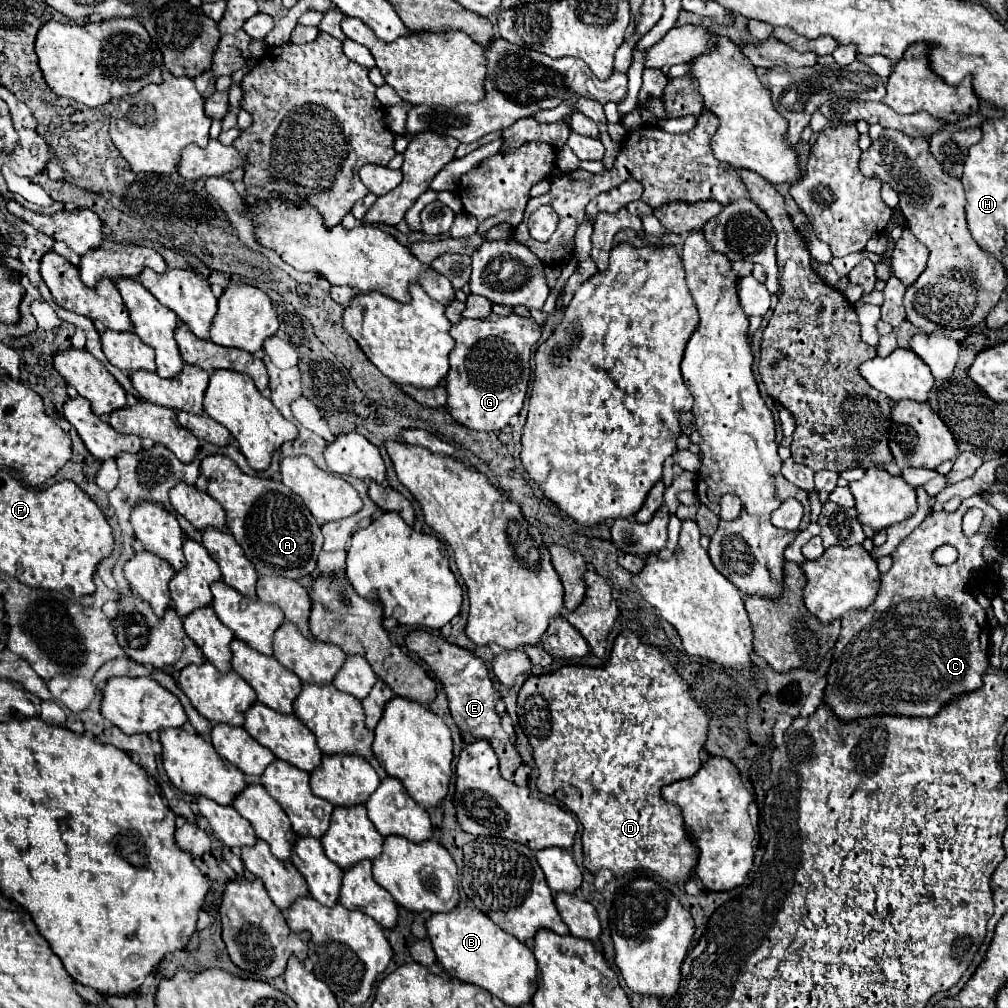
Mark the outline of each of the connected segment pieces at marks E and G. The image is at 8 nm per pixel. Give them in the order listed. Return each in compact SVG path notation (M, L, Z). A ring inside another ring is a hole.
M413 630L411 634L407 634L405 646L411 652L415 652L421 660L425 660L427 666L435 672L437 680L443 684L445 694L449 698L451 716L453 716L455 724L459 726L459 730L469 732L473 738L487 740L499 758L499 770L501 770L503 778L513 780L515 770L521 766L521 756L515 750L515 744L505 734L505 730L501 728L501 718L495 712L497 696L495 696L495 688L489 678L489 670L487 670L485 662L481 658L477 658L473 652L469 652L457 644L451 644L441 636L433 636L425 630Z
M491 314L487 320L461 320L453 324L451 336L455 338L447 374L451 416L471 430L491 432L505 428L509 418L523 408L531 376L531 348L541 336L541 326L533 318L521 318L517 314Z

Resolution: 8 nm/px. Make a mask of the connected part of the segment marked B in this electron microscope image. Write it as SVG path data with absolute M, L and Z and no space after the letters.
M457 904L451 912L431 914L425 928L437 960L447 974L489 990L509 1006L531 1002L533 994L537 992L535 956L523 942L495 926L495 922L487 918L487 914L481 914L481 910L475 910L473 906Z

